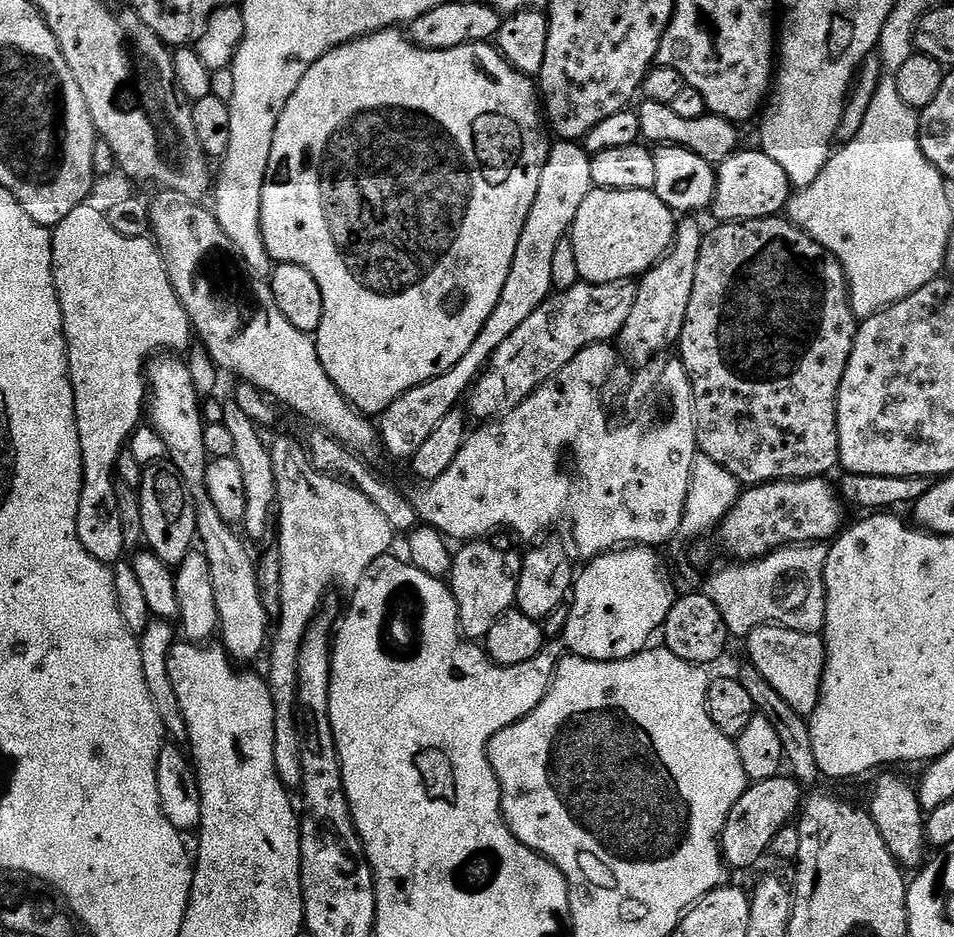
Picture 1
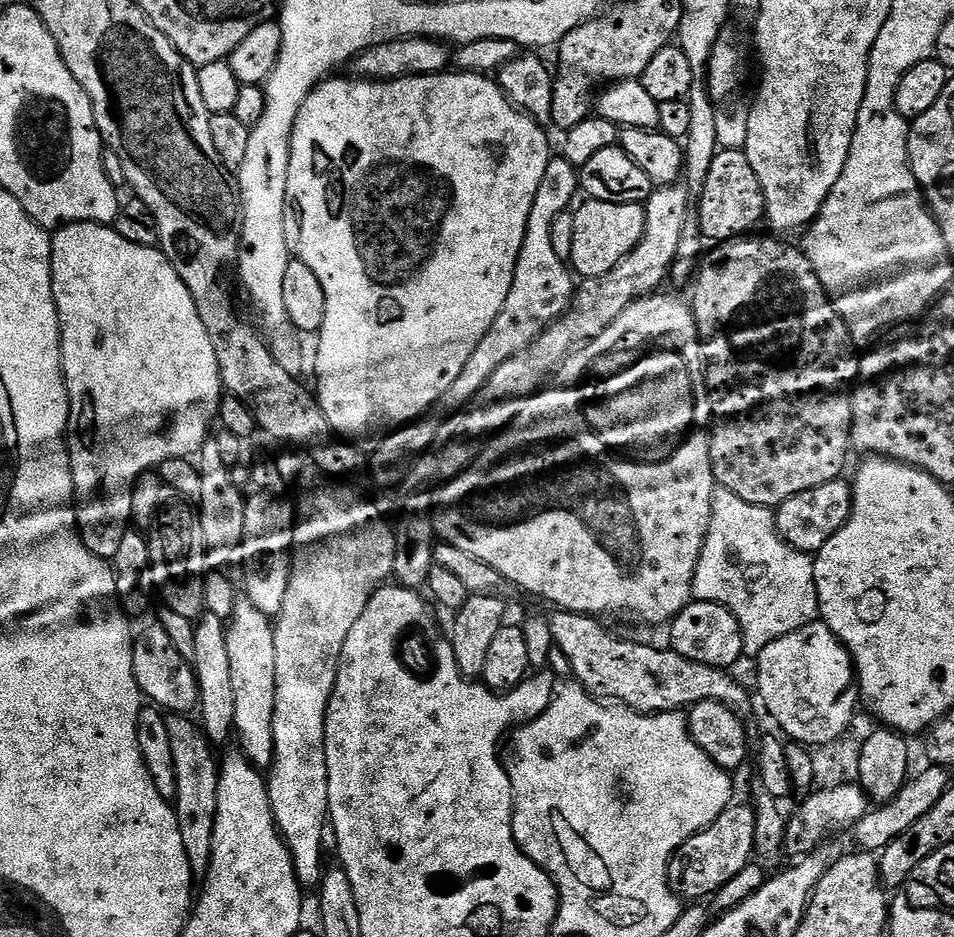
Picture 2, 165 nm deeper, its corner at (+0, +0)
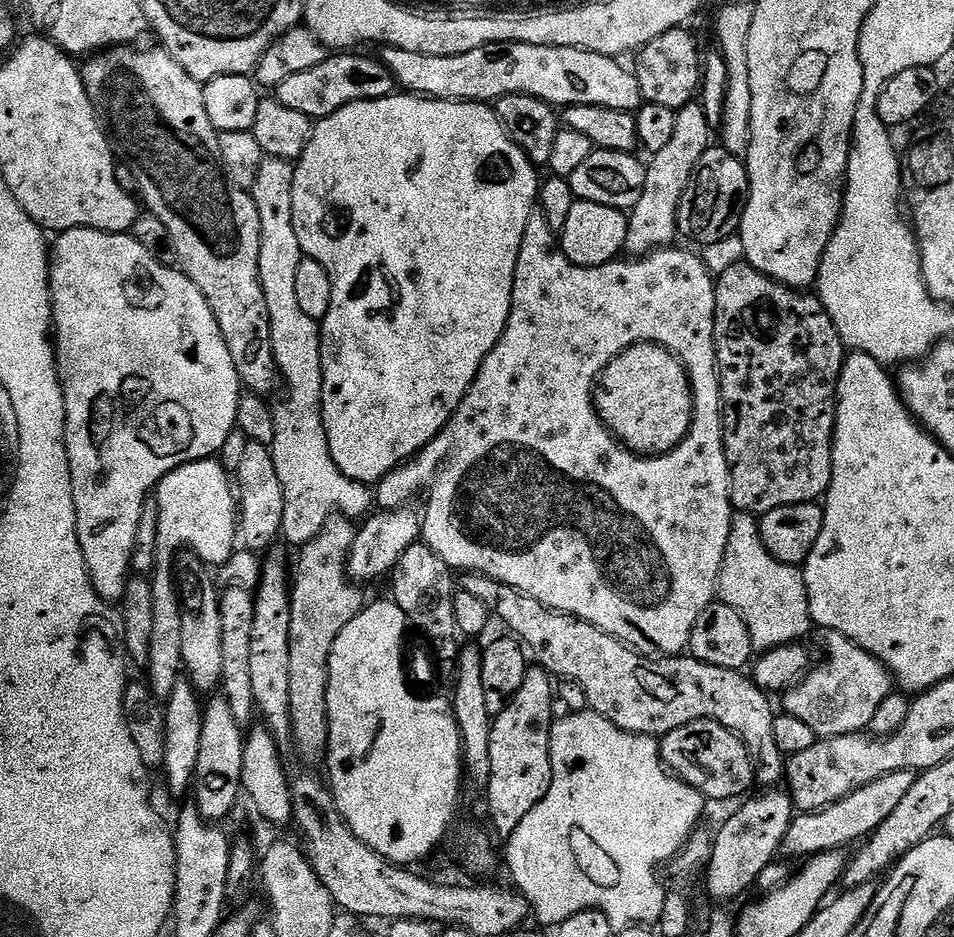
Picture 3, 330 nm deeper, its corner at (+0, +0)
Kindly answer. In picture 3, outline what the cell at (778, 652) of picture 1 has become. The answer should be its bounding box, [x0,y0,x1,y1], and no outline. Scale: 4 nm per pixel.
[783,628,894,738]

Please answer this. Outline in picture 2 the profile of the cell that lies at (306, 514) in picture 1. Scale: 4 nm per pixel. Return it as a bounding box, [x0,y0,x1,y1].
[267,488,396,886]

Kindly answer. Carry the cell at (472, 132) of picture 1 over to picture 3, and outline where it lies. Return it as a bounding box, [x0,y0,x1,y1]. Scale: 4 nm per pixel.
[292,94,541,486]

